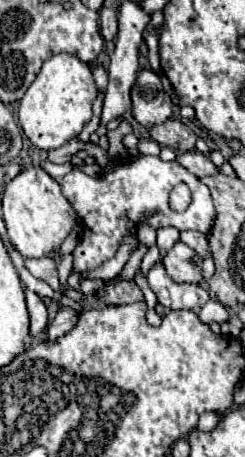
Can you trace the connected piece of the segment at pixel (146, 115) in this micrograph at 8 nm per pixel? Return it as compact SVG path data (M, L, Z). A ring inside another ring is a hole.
M153 70L139 72L137 82L131 90L131 100L133 100L133 116L145 128L163 124L173 114L171 102L167 100L161 80Z

